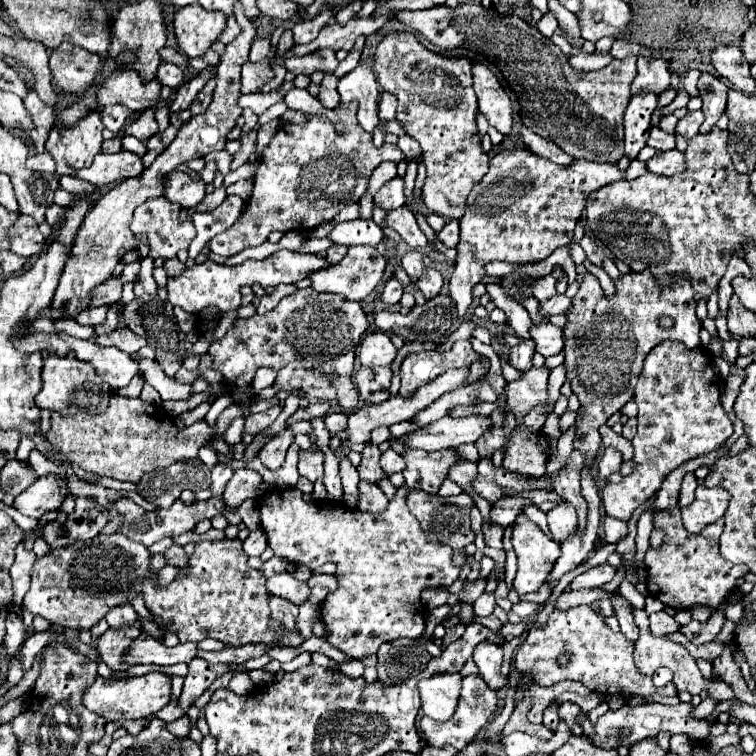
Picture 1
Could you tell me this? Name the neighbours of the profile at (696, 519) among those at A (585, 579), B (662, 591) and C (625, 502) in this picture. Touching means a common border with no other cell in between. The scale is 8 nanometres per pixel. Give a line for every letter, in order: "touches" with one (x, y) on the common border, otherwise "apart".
A: apart
B: touches (701, 529)
C: apart

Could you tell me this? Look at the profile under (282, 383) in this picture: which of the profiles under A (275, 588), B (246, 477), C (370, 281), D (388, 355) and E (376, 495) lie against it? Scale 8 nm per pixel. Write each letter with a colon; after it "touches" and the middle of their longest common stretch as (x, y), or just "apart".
A: apart
B: apart
C: touches (336, 293)
D: touches (358, 344)
E: apart

